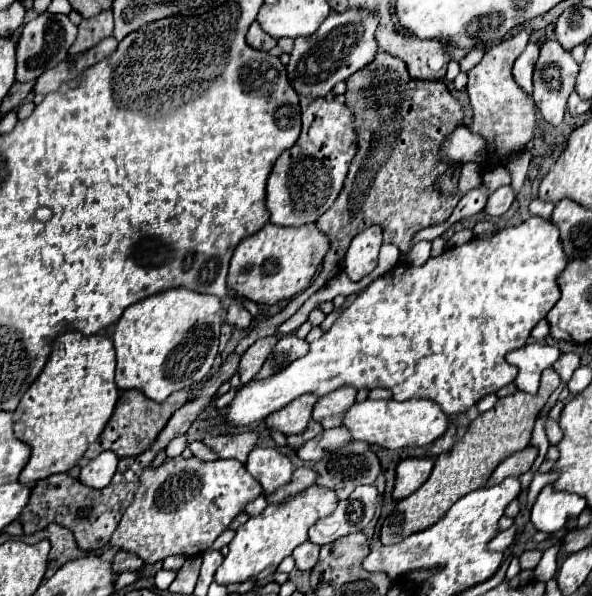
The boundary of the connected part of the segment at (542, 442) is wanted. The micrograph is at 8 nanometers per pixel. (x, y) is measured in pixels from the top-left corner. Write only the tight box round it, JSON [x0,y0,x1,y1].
[530,413,550,470]

